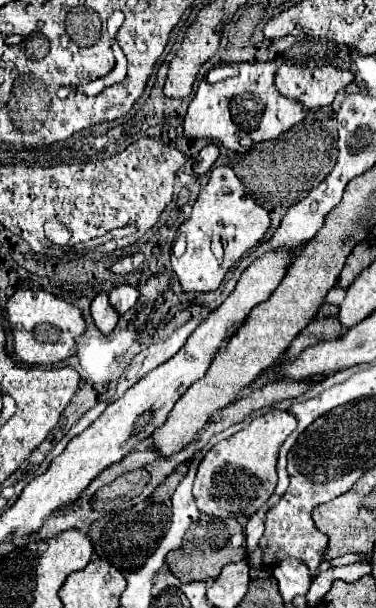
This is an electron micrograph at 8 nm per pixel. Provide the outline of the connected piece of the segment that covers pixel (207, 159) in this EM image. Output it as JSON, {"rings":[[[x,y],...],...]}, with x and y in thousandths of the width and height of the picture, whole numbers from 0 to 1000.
{"rings":[[[564,235],[548,238],[548,242],[532,248],[532,255],[527,255],[527,268],[521,268],[521,275],[516,275],[516,285],[543,288],[543,285],[569,271],[574,258],[580,258],[580,242],[564,238]]]}

